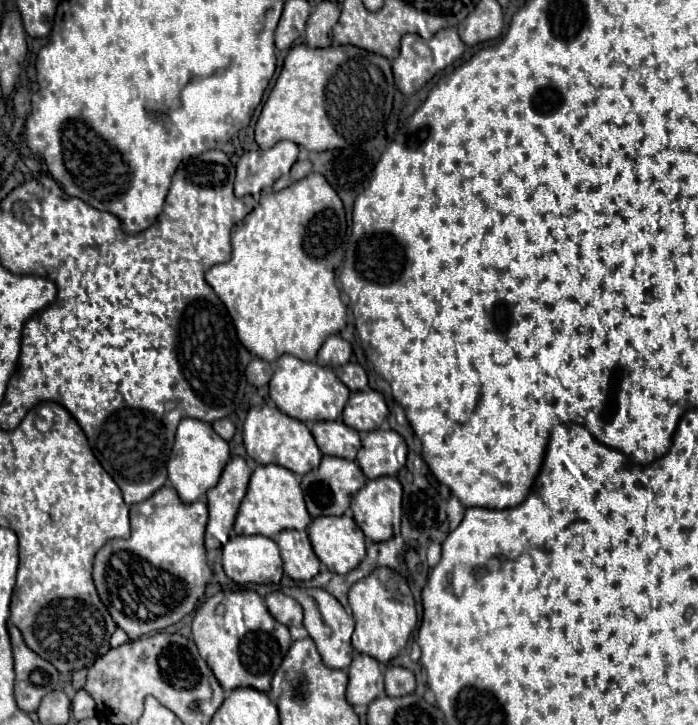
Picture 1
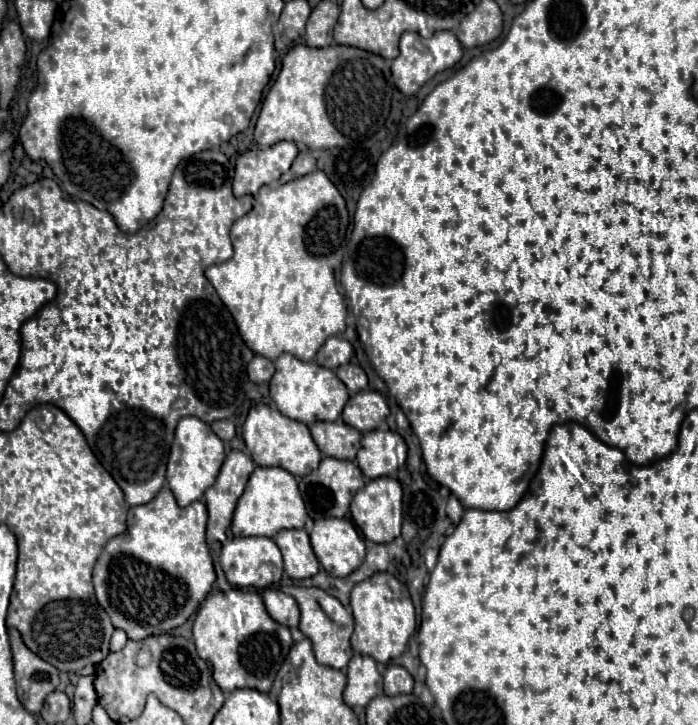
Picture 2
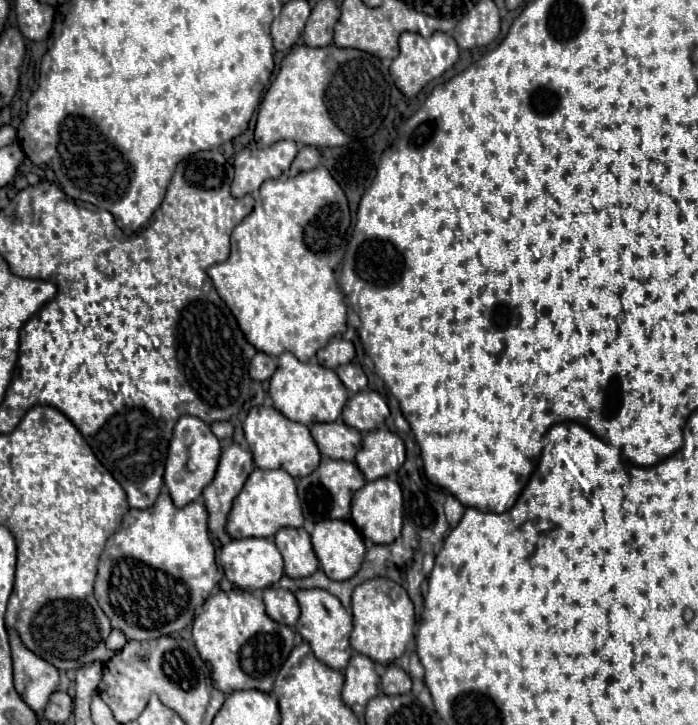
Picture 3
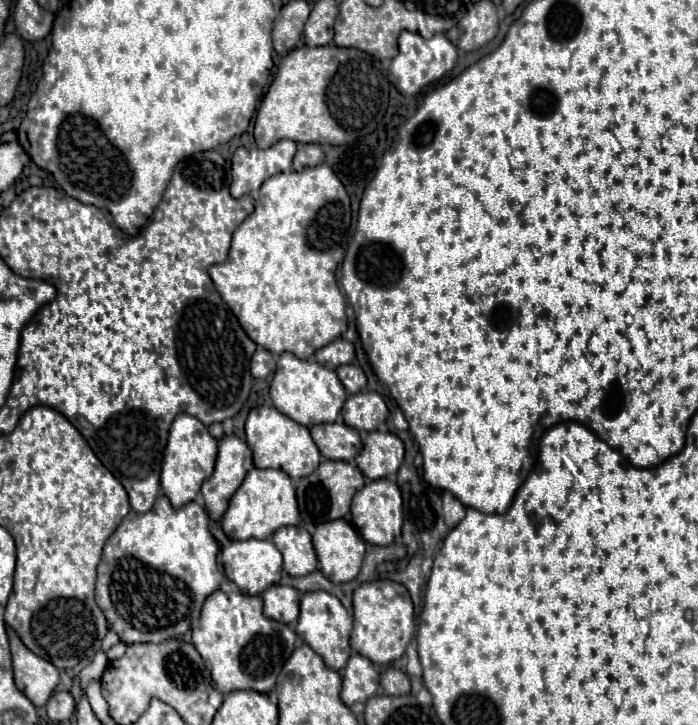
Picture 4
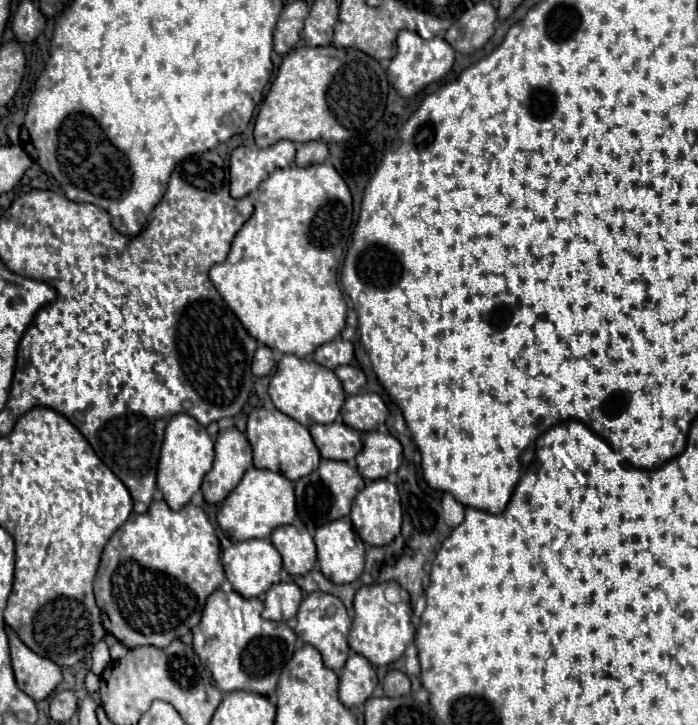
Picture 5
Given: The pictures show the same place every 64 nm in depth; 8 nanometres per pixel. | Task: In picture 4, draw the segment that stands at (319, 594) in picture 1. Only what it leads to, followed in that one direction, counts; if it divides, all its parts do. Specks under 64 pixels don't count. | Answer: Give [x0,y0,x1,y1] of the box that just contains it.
[296,592,352,670]

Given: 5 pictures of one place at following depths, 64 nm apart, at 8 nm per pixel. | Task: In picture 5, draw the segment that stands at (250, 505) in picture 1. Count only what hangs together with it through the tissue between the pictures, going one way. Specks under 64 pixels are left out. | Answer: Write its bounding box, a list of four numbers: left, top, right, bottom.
[218,468,296,540]

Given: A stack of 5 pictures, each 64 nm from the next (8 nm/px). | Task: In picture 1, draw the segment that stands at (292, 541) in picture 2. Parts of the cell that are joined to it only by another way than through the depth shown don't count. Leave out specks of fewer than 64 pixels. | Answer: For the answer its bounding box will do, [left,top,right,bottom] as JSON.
[278,530,320,580]

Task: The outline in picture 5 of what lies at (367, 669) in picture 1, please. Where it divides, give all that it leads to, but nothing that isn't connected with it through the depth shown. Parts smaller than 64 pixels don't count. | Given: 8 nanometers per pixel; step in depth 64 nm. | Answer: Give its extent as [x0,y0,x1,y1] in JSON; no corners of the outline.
[340,652,378,706]

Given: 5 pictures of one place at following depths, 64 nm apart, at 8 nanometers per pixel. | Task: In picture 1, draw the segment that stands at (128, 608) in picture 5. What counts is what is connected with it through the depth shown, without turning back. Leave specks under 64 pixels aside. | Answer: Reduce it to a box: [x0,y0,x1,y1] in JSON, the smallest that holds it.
[94,484,210,640]

